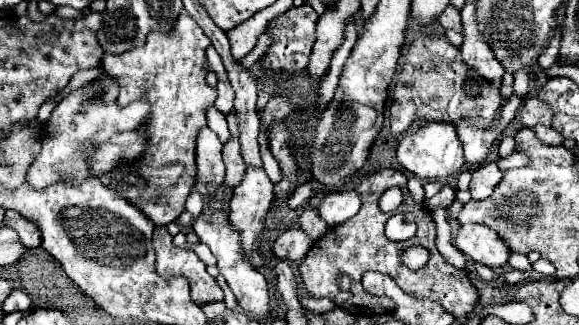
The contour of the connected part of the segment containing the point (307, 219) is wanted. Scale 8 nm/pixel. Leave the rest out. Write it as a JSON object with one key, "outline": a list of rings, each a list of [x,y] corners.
{"outline":[[[302,214],[298,218],[298,224],[312,240],[318,240],[322,234],[328,232],[328,226],[324,224],[324,220],[318,214]]]}

